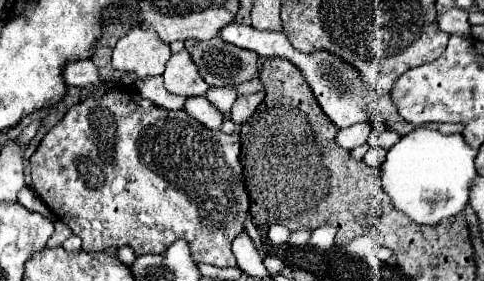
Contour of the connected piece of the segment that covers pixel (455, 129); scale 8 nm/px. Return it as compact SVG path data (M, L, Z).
M430 123L430 125L426 125L426 127L438 129L438 131L446 133L446 135L450 135L450 133L462 133L462 131L464 131L464 125L462 125L462 123Z

